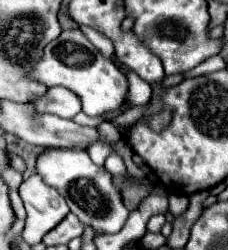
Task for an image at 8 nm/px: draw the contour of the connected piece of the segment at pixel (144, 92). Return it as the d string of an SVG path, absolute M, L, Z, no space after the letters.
M131 69L127 74L129 89L126 97L126 101L121 109L105 113L102 118L105 121L111 121L122 112L129 108L136 106L146 105L152 95L152 88L150 84L142 80L134 71Z

